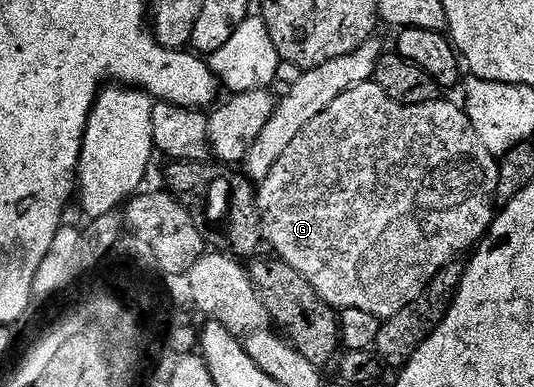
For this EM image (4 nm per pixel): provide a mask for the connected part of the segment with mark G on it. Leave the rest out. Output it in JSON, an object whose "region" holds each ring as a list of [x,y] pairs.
{"region":[[[369,81],[342,93],[328,108],[310,125],[290,141],[290,145],[270,173],[258,187],[258,206],[260,208],[260,226],[262,234],[269,248],[273,247],[275,254],[285,263],[290,265],[318,294],[326,300],[333,309],[363,309],[379,319],[386,320],[394,317],[394,313],[401,311],[414,297],[418,297],[426,289],[426,285],[434,276],[447,267],[449,263],[459,260],[460,254],[471,252],[488,232],[494,218],[492,203],[494,204],[494,187],[490,182],[490,167],[484,164],[485,156],[482,148],[476,142],[476,134],[468,120],[463,106],[456,103],[419,103],[406,105],[396,103],[374,81]]]}

